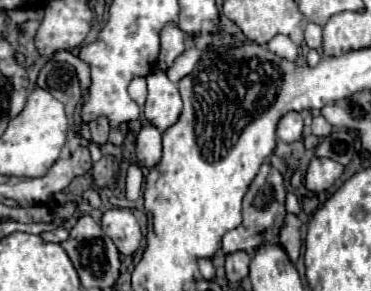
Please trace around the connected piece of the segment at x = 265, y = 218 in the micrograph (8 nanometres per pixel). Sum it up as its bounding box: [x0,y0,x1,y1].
[223,165,287,253]

